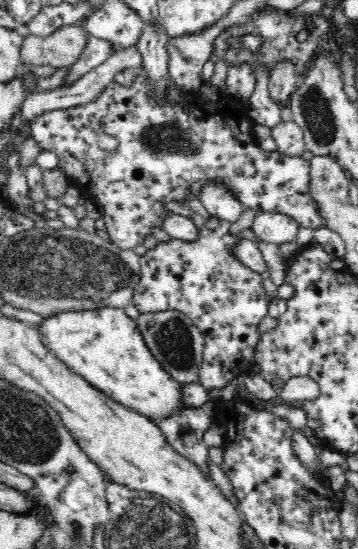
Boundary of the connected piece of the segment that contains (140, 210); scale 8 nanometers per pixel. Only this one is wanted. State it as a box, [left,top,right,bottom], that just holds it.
[32,69,324,250]

